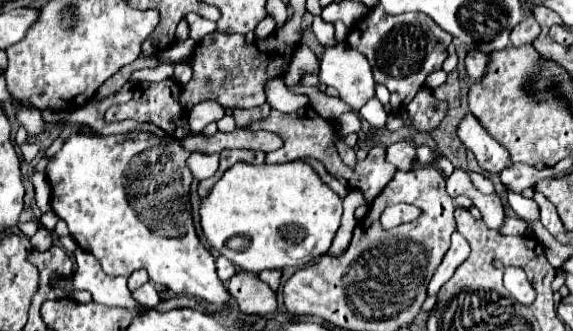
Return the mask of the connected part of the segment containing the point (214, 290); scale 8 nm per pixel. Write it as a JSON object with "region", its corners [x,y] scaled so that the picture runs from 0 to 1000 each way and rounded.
{"region":[[[243,396],[187,414],[127,402],[82,505],[89,625],[120,680],[120,704],[131,734],[145,758],[159,764],[187,831],[225,837],[232,819],[253,813],[267,855],[288,861],[309,891],[354,903],[393,946],[407,927],[407,903],[375,825],[372,770],[347,734],[337,692],[330,625],[330,559],[337,535],[323,498],[326,474],[330,462],[319,456],[302,414],[281,420]]]}

